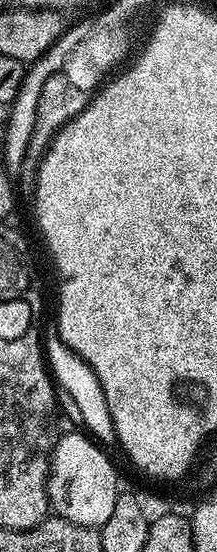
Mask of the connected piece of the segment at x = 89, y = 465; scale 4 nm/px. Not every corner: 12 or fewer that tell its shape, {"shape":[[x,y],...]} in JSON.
{"shape":[[86,432],[51,451],[47,500],[58,516],[101,527],[119,473]]}

